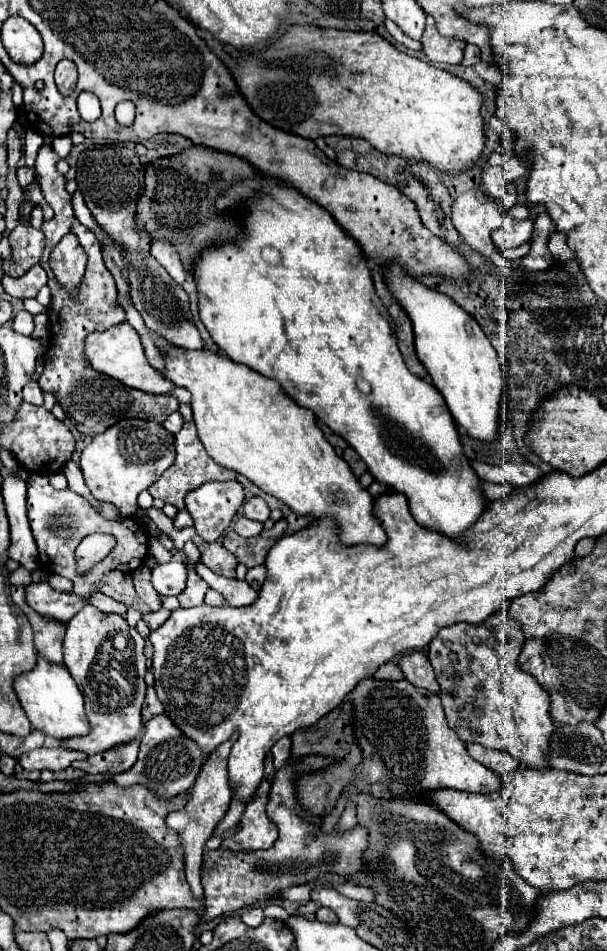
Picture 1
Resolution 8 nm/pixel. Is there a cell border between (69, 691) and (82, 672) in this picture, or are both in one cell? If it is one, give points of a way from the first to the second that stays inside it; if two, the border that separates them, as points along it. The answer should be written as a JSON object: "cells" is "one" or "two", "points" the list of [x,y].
{"cells":"two","points":[[60,744],[67,740],[89,735],[90,732],[90,722],[85,712],[82,690],[64,665]]}

